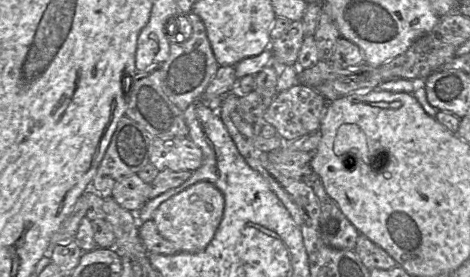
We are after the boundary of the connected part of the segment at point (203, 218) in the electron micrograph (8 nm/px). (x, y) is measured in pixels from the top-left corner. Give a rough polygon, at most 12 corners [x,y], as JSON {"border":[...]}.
{"border":[[200,181],[153,212],[178,252],[213,239],[224,196]]}

